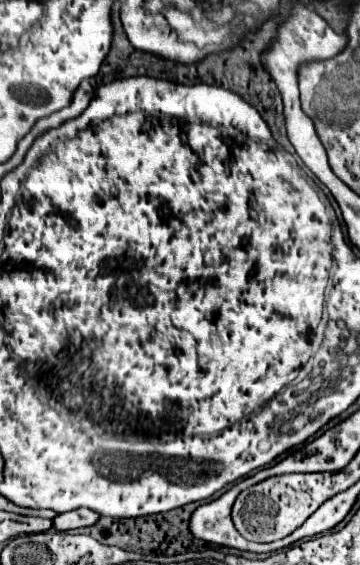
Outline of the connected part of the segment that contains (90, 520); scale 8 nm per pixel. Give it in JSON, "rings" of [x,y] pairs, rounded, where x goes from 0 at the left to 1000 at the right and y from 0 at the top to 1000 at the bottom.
{"rings":[[[217,899],[150,917],[156,938],[206,938],[206,935],[250,935],[278,920],[278,913],[250,899]]]}

